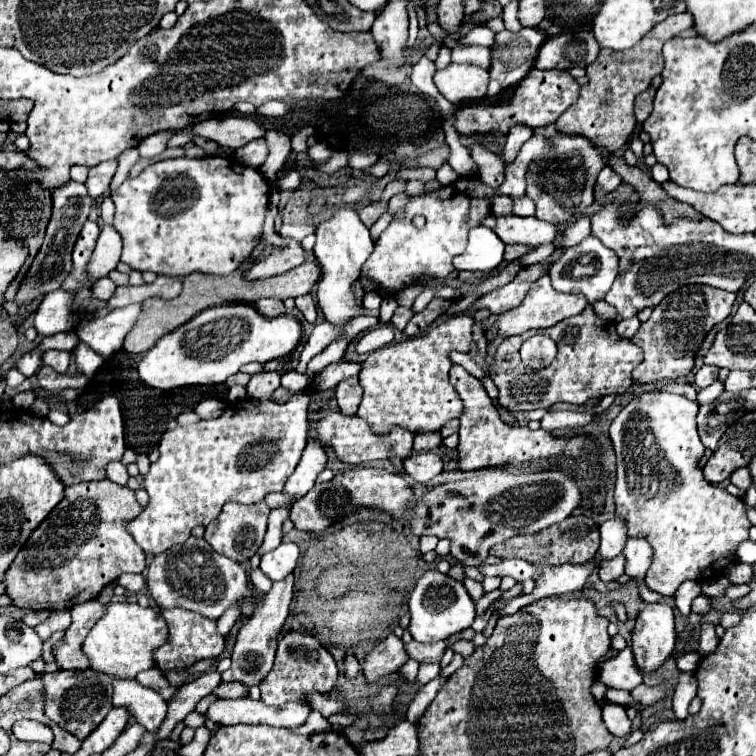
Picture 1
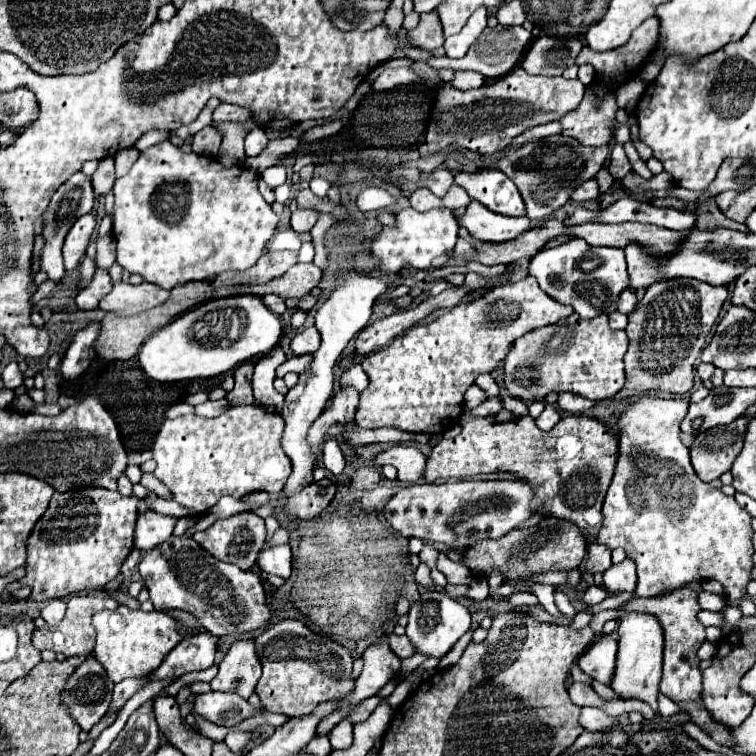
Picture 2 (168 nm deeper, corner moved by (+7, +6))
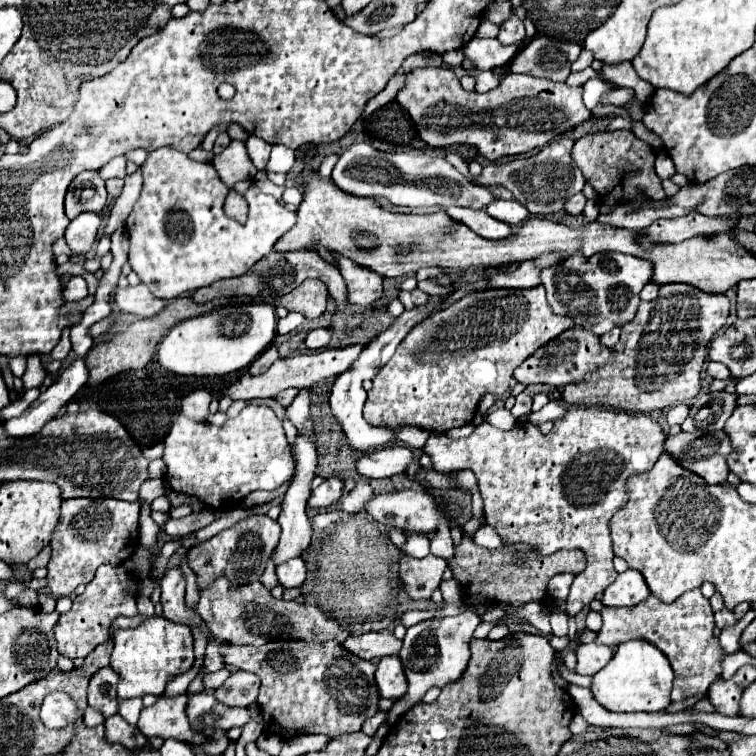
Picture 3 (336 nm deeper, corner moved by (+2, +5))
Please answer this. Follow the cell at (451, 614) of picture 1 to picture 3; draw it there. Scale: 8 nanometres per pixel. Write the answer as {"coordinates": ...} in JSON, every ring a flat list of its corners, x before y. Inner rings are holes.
{"coordinates":[[462,614,462,616,446,616,446,618,430,618,422,620,408,628,402,646,402,666,408,678,408,692,406,694,426,694,432,686,444,686,454,678,460,678,462,670,470,660,470,640,480,624,478,614]]}

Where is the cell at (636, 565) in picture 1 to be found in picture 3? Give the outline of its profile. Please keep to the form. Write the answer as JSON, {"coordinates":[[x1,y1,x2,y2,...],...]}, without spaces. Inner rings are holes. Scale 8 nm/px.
{"coordinates":[[626,570,616,576,616,580,604,590,604,606,634,606,650,594,646,580,638,570]]}

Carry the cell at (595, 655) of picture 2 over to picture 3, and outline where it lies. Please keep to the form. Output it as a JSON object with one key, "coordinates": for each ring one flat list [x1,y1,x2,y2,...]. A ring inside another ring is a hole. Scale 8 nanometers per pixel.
{"coordinates":[[598,642,580,644,578,650,576,650,576,656,578,656,576,672,594,676,596,672,600,672,612,660,614,648,608,646,608,644,598,644]]}

